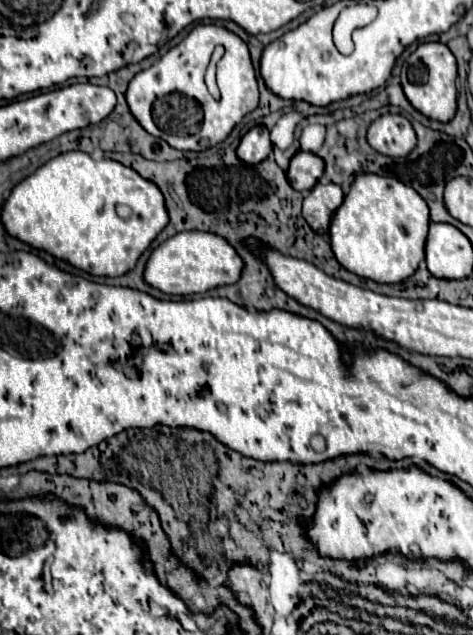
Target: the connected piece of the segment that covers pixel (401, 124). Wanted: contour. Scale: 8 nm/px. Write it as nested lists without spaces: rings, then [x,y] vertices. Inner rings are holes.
[[[382,115],[368,127],[368,143],[382,155],[404,157],[416,145],[416,133],[402,115]]]

